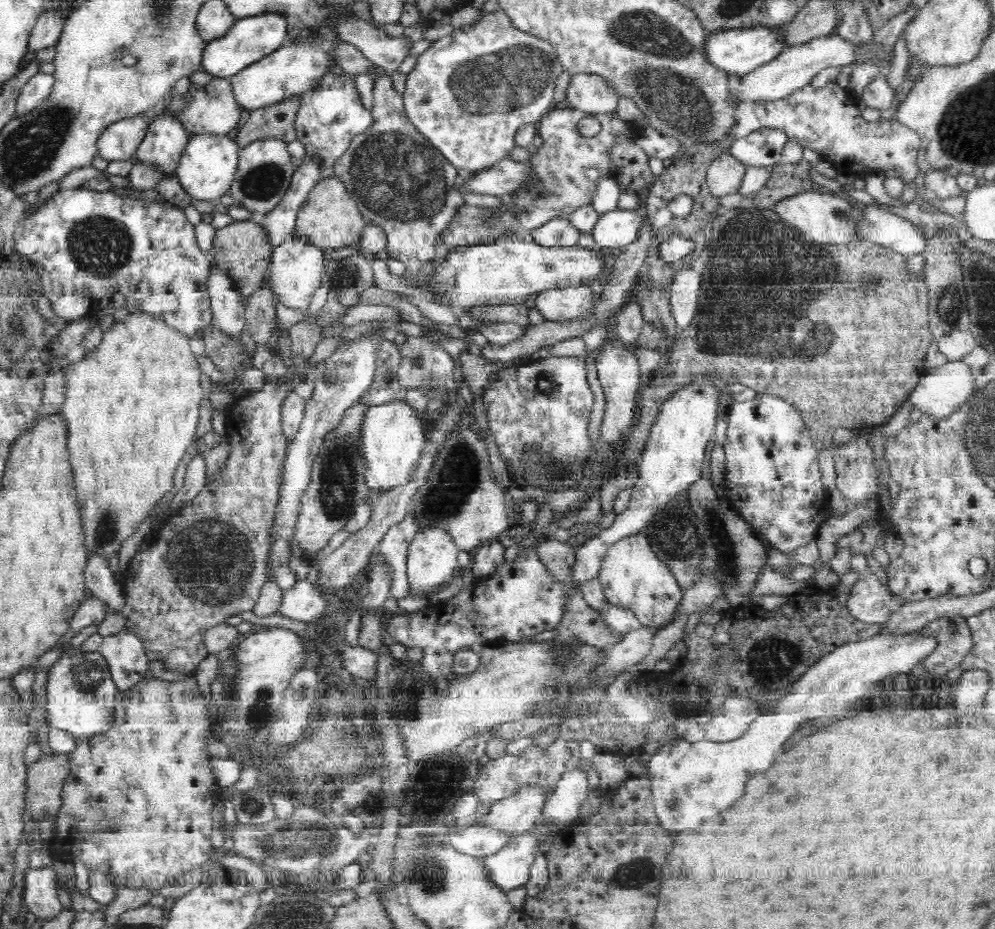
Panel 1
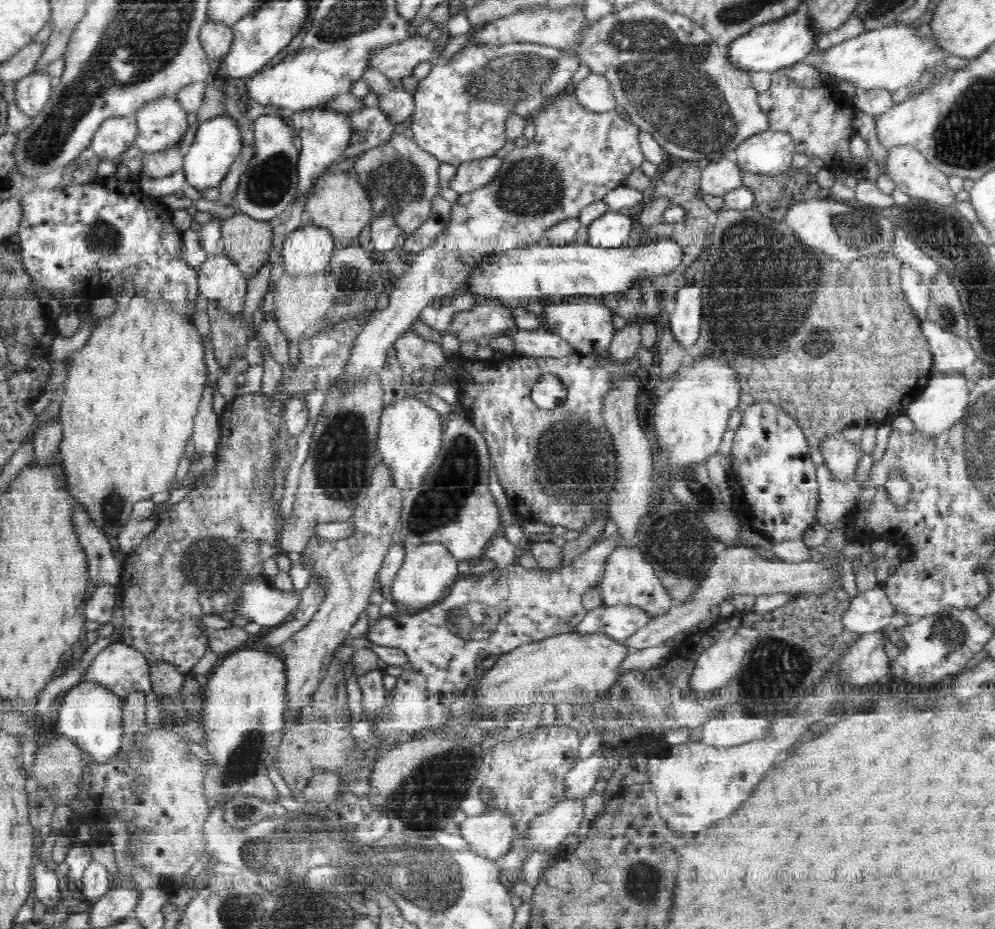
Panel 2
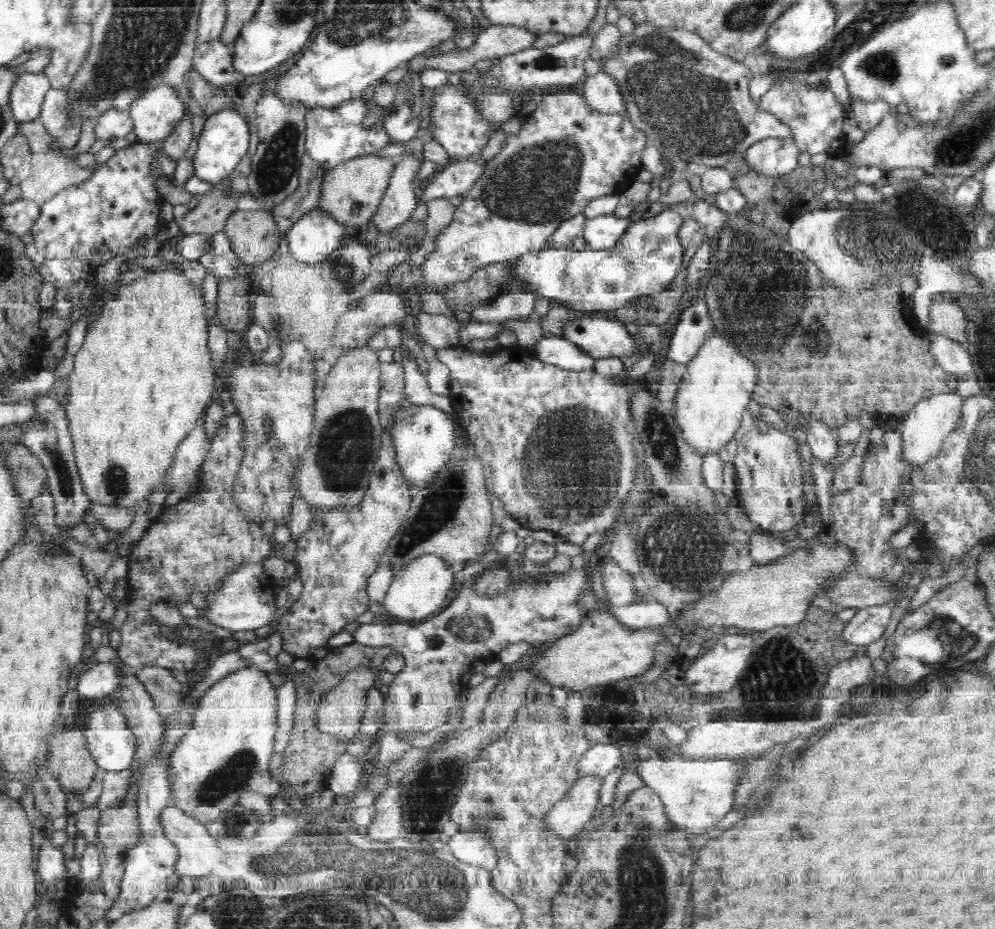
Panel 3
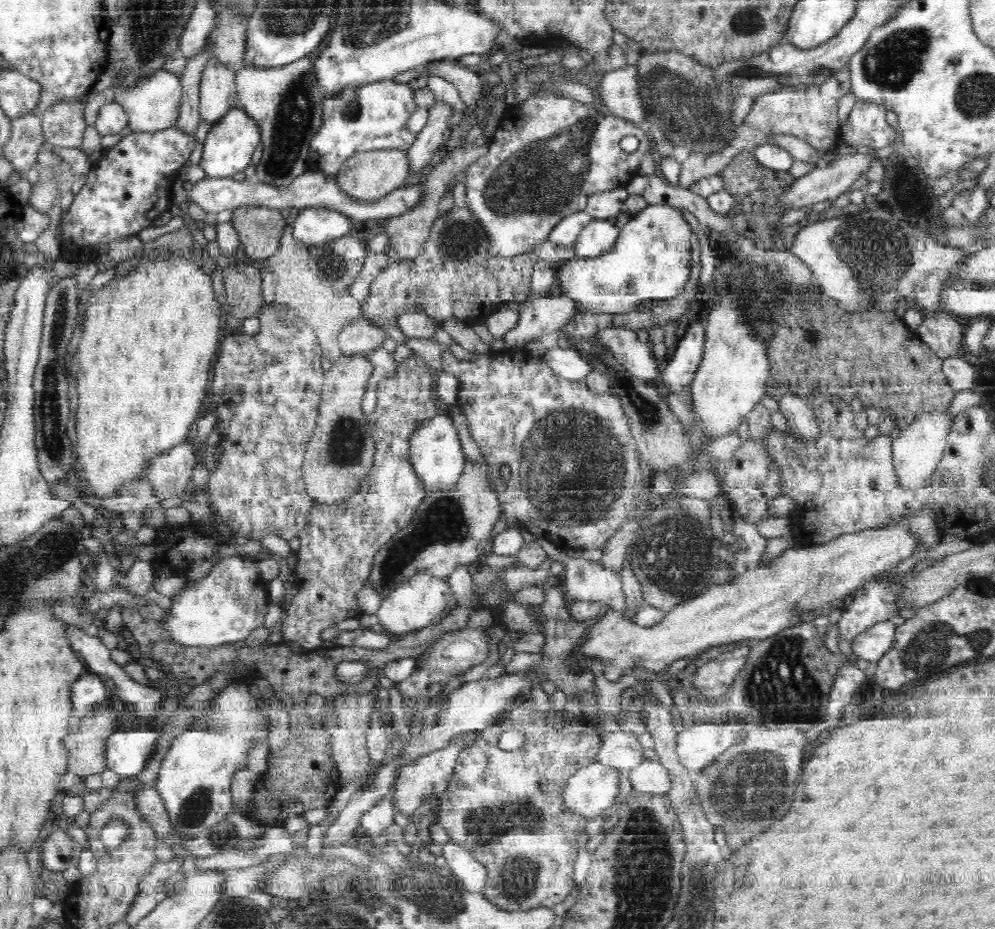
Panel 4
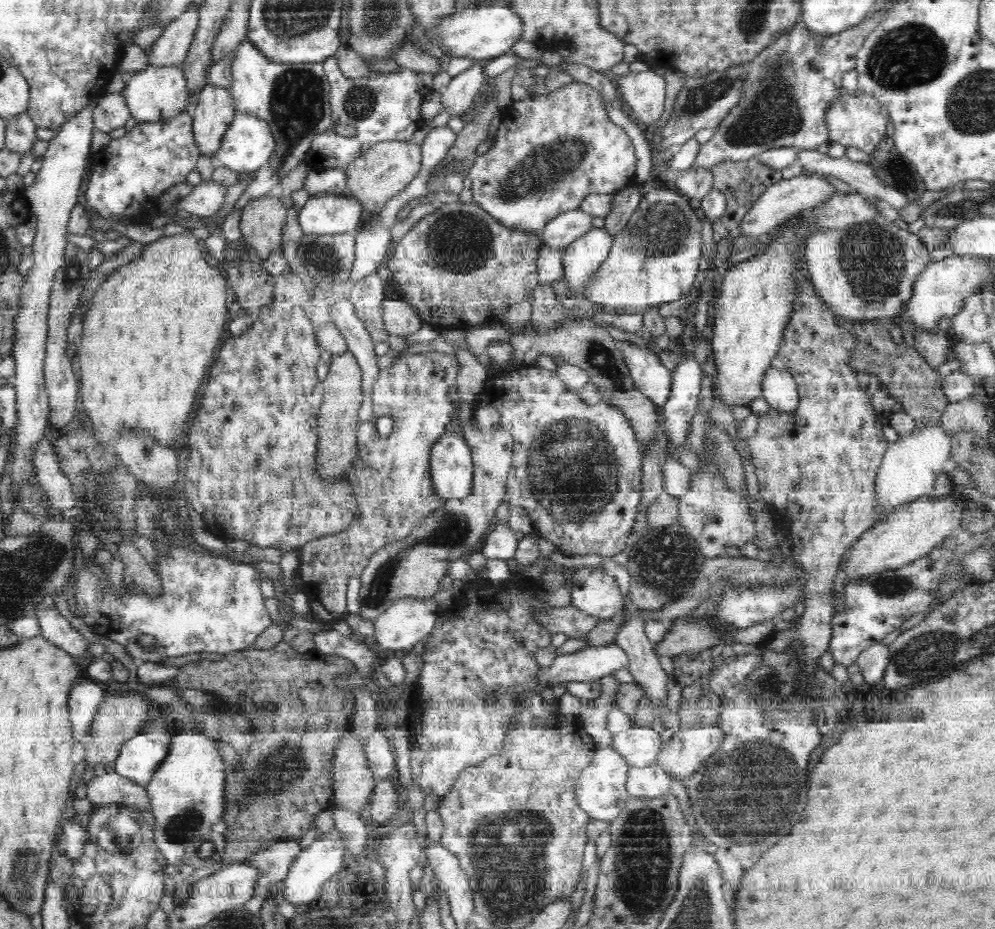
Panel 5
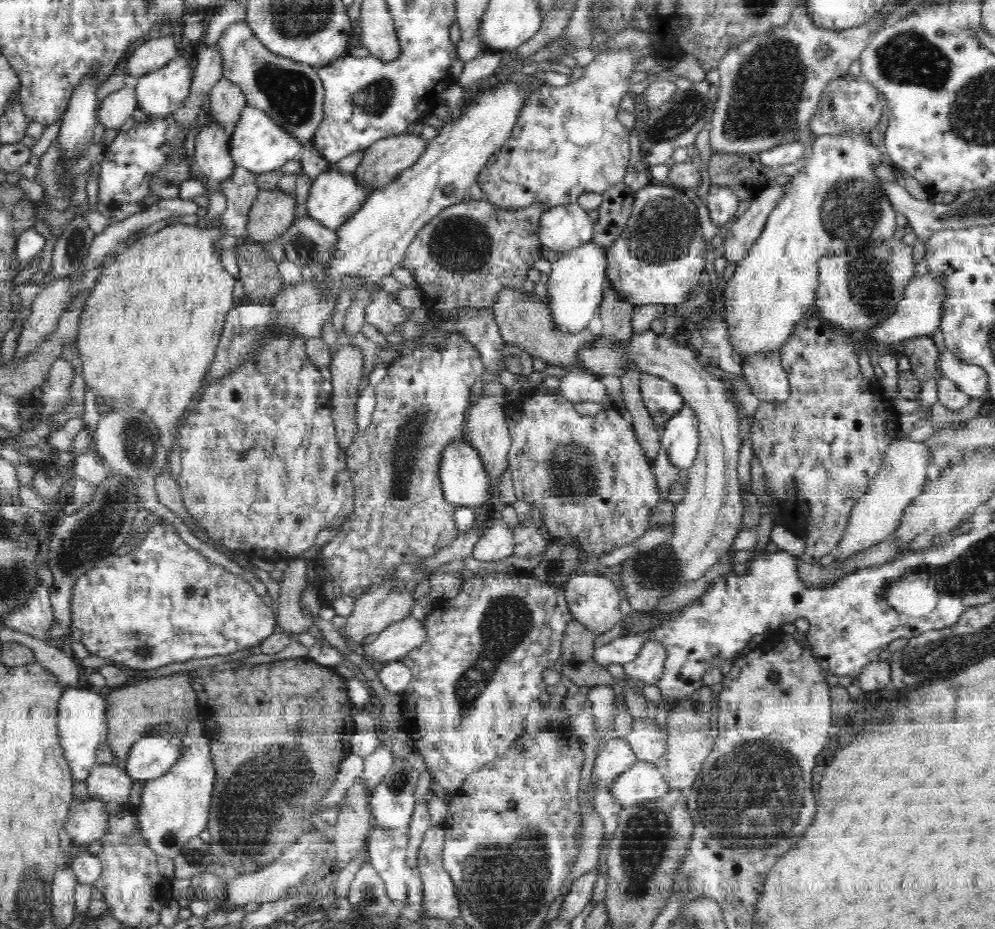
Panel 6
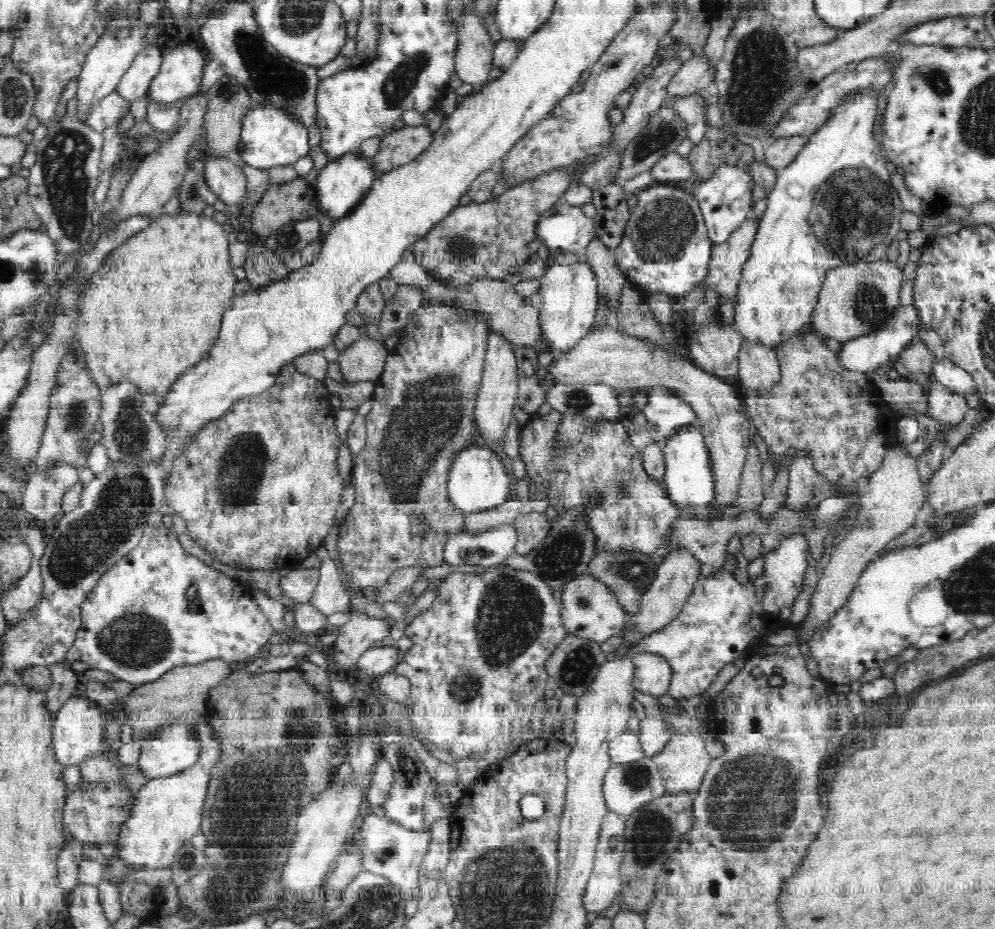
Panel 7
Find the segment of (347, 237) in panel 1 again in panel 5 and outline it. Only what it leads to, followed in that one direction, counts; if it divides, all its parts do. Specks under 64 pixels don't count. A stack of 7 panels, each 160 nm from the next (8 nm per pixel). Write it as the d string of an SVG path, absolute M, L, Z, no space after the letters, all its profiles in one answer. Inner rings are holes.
M387 140L373 144L357 156L345 169L349 194L362 203L366 213L380 213L384 205L416 178L422 162L421 146L413 141L400 142Z

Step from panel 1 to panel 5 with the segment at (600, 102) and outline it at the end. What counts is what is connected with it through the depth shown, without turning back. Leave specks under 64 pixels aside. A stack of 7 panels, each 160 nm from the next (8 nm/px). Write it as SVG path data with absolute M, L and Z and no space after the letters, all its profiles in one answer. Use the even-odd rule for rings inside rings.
M654 70L622 75L618 88L624 98L622 102L626 102L632 110L630 116L634 116L643 127L655 125L664 114L665 79Z

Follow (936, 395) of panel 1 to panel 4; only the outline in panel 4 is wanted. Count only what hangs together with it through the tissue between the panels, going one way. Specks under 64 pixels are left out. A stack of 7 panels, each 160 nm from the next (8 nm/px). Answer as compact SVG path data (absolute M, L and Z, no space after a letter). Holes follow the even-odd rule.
M924 412L916 416L916 420L901 431L899 437L893 439L893 465L895 466L900 488L924 488L930 484L930 478L937 472L944 457L947 436L950 434L954 416L950 412Z

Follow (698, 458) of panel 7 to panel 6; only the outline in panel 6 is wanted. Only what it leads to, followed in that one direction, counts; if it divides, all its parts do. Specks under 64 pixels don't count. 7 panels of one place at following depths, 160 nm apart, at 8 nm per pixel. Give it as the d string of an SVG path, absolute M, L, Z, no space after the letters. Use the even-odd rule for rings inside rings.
M688 402L664 424L661 450L668 455L672 466L684 474L696 461L699 444L699 420Z

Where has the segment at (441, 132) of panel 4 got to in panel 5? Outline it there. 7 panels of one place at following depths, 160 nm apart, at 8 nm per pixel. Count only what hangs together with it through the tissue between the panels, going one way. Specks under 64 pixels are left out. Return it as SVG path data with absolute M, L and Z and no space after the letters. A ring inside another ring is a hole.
M474 61L470 68L452 77L448 86L440 92L440 102L452 116L469 114L479 93L486 86L484 67L485 62Z

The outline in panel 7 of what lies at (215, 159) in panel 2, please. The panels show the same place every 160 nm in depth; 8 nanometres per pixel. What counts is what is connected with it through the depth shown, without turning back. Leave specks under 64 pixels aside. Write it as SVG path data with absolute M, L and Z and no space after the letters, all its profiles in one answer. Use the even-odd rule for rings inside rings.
M254 103L244 116L240 136L240 152L237 159L241 164L266 169L293 165L310 152L309 128L297 123L292 115L270 103Z

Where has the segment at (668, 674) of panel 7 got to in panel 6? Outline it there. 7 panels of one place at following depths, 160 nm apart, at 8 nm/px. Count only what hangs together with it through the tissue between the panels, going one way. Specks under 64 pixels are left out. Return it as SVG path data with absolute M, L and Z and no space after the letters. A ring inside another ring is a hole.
M655 637L642 646L638 656L632 662L623 665L626 675L640 680L644 684L657 686L664 674L666 648Z

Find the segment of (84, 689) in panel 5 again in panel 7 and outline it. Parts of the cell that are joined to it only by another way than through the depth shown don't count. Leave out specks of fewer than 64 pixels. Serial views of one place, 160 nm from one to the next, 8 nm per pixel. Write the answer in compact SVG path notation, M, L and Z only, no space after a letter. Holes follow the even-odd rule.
M74 694L66 700L66 704L62 709L58 710L58 714L54 717L53 721L53 749L55 757L60 764L64 766L78 765L85 759L100 753L111 754L110 750L104 750L102 747L102 738L104 732L102 731L102 722L105 721L105 709L98 704L91 702L87 697L79 697Z

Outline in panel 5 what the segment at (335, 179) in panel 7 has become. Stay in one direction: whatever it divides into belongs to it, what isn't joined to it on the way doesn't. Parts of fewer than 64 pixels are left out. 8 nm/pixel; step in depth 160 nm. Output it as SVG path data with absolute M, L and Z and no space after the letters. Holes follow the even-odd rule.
M336 193L310 197L298 214L304 235L355 233L364 218L362 203L356 197Z

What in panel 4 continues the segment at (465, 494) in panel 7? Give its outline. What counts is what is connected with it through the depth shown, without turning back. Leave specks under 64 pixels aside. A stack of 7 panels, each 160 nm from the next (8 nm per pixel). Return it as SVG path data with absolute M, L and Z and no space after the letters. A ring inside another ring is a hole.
M450 415L429 417L416 424L416 428L408 438L408 454L416 475L430 492L446 492L456 488L456 482L464 473L465 454L458 439L456 428L452 425Z

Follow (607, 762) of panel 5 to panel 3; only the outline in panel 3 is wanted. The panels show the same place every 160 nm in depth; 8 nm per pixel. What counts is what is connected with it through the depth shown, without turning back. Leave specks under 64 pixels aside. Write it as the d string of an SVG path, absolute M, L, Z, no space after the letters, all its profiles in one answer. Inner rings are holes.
M594 776L580 777L566 796L544 816L545 830L556 840L576 838L590 821L599 803L598 793L603 779Z

